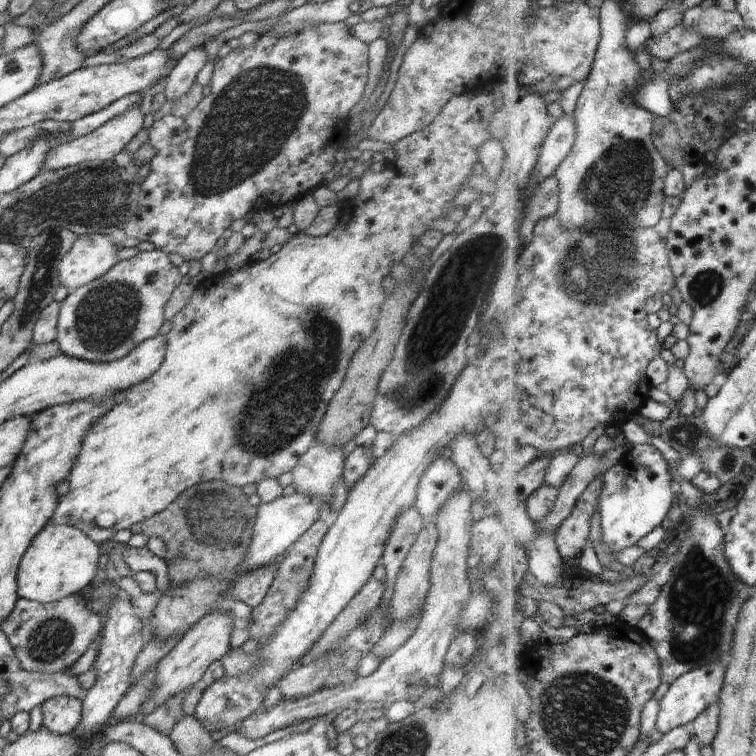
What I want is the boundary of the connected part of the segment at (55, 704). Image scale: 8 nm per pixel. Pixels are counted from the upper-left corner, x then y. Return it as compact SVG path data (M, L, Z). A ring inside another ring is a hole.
M56 697L41 704L43 725L55 735L70 735L82 720L82 703L74 697Z

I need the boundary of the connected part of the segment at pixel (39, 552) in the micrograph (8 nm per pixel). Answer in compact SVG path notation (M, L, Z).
M46 523L20 561L17 572L18 596L46 604L89 588L92 578L100 569L98 560L102 552L102 547L76 527Z

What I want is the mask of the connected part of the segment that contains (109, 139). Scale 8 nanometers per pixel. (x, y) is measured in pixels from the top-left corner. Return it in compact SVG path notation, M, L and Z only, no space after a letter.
M138 105L128 108L127 111L120 113L108 120L107 123L101 124L96 130L93 130L87 135L76 137L67 143L62 143L60 146L51 148L45 156L42 169L55 171L72 165L79 165L84 161L93 161L94 159L113 160L119 152L127 148L128 142L136 136L136 133L142 129L144 115L140 111Z

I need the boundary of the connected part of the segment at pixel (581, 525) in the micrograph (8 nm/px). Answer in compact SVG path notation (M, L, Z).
M600 475L578 501L575 511L557 530L557 543L563 558L578 556L590 540L590 526L600 504L606 479Z

